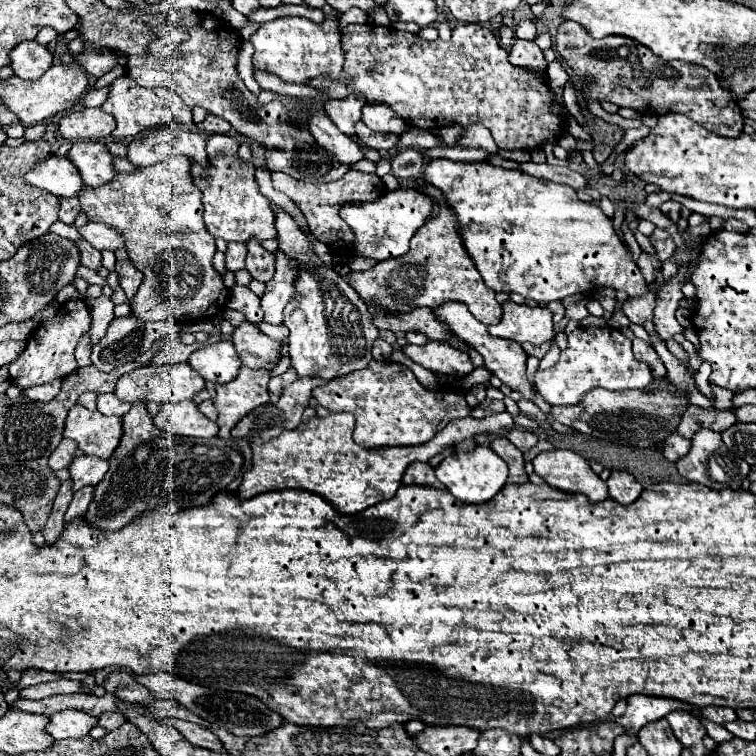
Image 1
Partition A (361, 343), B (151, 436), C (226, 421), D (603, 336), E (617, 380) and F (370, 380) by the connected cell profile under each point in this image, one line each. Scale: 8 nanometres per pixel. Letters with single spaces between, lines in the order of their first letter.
A
B
C
D E
F

